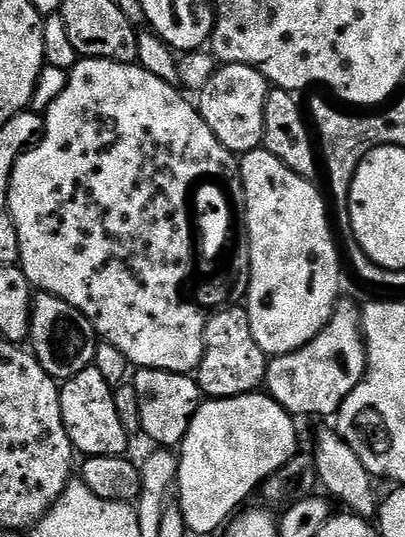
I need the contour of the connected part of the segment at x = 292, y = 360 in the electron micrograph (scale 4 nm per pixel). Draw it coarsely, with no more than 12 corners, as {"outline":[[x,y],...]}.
{"outline":[[339,299],[265,391],[295,417],[333,417],[366,375],[359,305]]}

